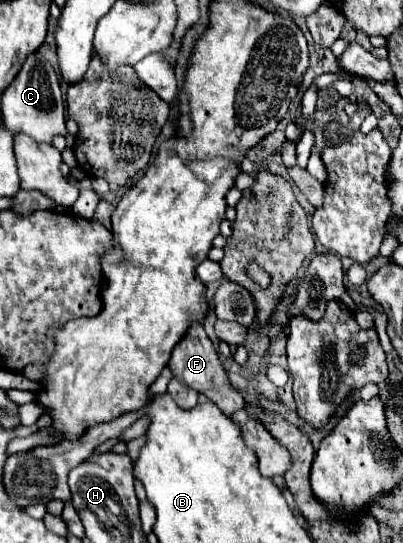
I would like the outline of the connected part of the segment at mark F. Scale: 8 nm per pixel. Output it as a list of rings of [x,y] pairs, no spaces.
[[[192,324],[192,328],[188,330],[188,334],[176,344],[174,352],[172,352],[172,358],[168,362],[168,368],[172,370],[172,376],[176,380],[180,380],[182,384],[194,388],[196,392],[208,396],[218,408],[222,408],[228,416],[234,412],[234,410],[240,410],[242,404],[244,404],[244,398],[230,386],[228,382],[228,376],[226,376],[226,370],[222,368],[220,360],[218,360],[218,354],[216,354],[216,348],[212,346],[210,338],[206,336],[204,332],[204,326],[202,324]]]

